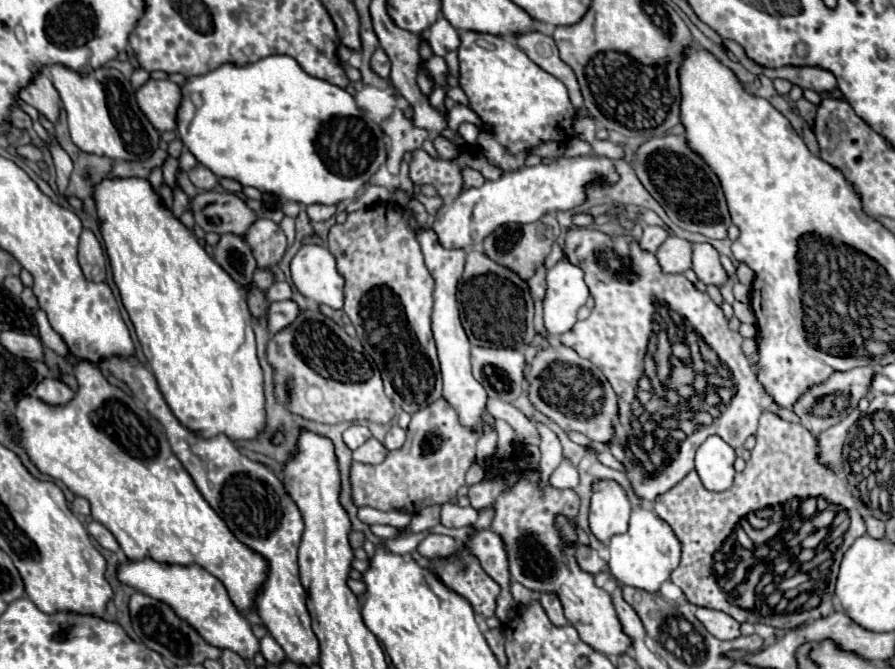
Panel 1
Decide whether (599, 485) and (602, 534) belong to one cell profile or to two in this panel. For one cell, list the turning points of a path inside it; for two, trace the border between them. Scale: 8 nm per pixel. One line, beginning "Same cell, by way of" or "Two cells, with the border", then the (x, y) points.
Same cell, by way of (607, 500)

